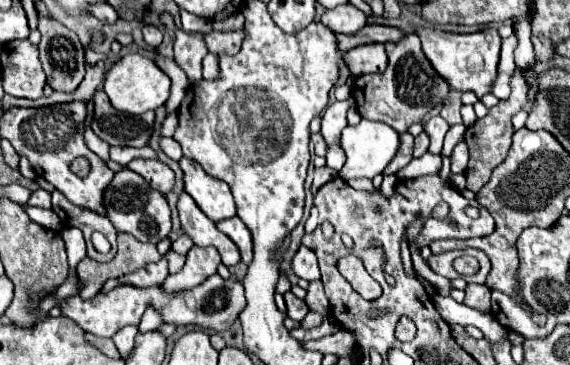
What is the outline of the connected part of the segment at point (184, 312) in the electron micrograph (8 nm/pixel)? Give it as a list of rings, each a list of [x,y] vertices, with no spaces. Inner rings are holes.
[[[215,273],[207,281],[197,285],[195,289],[189,289],[183,293],[167,293],[159,285],[153,285],[153,287],[119,285],[107,293],[97,293],[93,299],[87,299],[87,301],[81,299],[79,295],[73,295],[73,297],[57,301],[57,305],[65,317],[73,319],[81,329],[97,337],[113,337],[125,325],[139,325],[147,307],[153,307],[161,315],[163,323],[167,325],[175,325],[175,327],[197,325],[197,327],[221,333],[245,309],[245,293],[239,281],[221,279]]]

